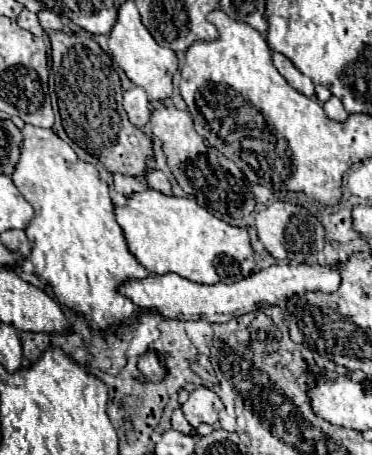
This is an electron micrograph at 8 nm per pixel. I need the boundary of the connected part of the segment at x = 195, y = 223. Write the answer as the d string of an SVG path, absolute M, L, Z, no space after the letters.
M147 189L133 193L125 207L115 207L115 217L125 233L129 251L149 273L177 273L193 283L213 285L221 281L231 285L249 277L257 265L247 229L217 219L191 197L169 197Z

